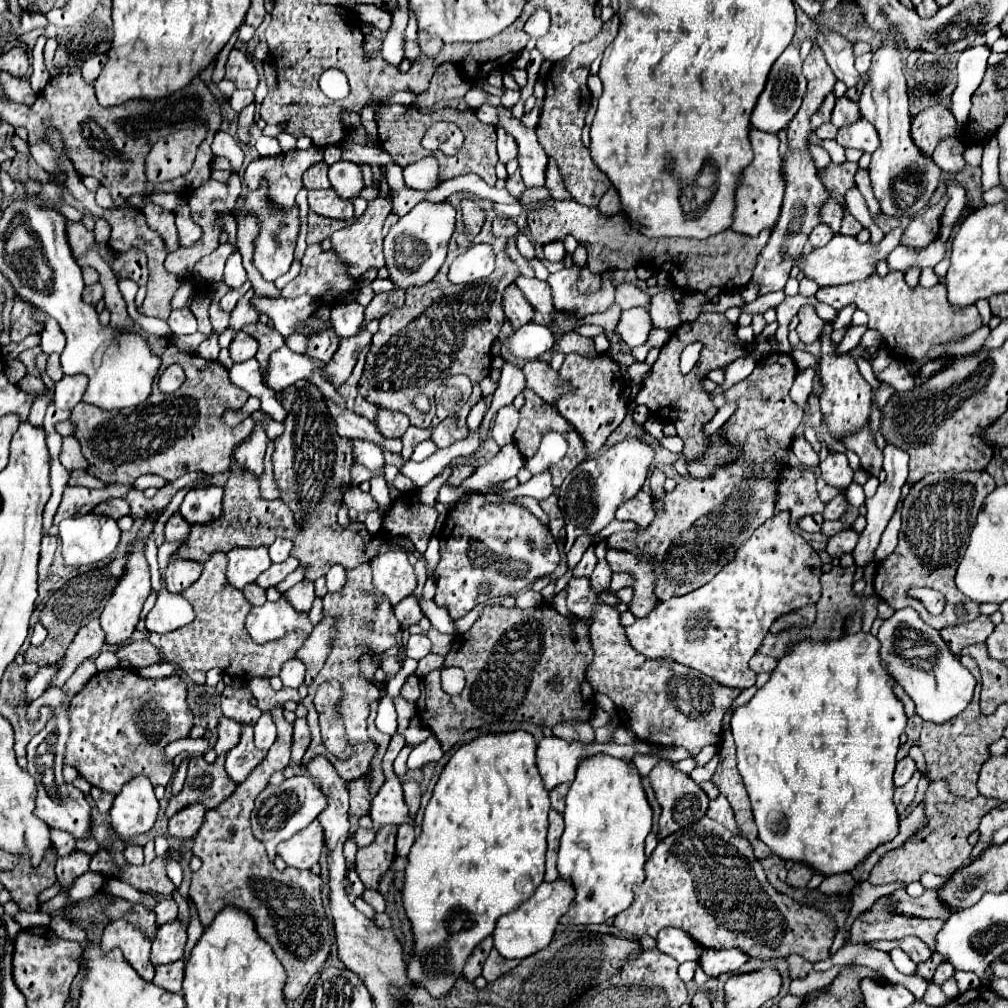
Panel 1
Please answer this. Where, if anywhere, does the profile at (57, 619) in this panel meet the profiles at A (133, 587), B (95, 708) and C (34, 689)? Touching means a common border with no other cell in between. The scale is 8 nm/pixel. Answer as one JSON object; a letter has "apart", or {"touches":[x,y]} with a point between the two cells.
{"A":{"touches":[115,587]},"B":"apart","C":{"touches":[47,664]}}

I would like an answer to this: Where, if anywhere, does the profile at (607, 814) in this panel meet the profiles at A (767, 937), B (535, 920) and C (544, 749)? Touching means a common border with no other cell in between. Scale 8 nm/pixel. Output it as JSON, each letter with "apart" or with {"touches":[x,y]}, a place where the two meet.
{"A":{"touches":[634,889]},"B":{"touches":[574,893]},"C":{"touches":[609,756]}}

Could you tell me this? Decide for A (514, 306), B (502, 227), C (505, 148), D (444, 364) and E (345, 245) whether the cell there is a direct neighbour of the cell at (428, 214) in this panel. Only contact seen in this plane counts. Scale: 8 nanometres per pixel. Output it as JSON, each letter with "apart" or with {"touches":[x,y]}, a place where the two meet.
{"A":"apart","B":"apart","C":"apart","D":{"touches":[433,277]},"E":{"touches":[382,251]}}

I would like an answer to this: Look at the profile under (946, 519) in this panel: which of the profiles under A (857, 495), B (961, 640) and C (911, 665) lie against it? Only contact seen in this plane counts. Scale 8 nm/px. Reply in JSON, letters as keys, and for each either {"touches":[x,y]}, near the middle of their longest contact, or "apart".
{"A":"apart","B":{"touches":[948,626]},"C":{"touches":[919,617]}}

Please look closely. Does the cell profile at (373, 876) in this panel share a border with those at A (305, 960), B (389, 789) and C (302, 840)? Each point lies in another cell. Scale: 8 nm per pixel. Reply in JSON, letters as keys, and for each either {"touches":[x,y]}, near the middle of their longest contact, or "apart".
{"A":"apart","B":{"touches":[387,824]},"C":"apart"}

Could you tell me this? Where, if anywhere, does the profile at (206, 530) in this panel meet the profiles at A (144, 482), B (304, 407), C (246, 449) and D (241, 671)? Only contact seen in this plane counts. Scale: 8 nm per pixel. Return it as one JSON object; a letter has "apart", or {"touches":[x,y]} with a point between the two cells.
{"A":"apart","B":{"touches":[292,516]},"C":{"touches":[243,467]},"D":{"touches":[213,553]}}

